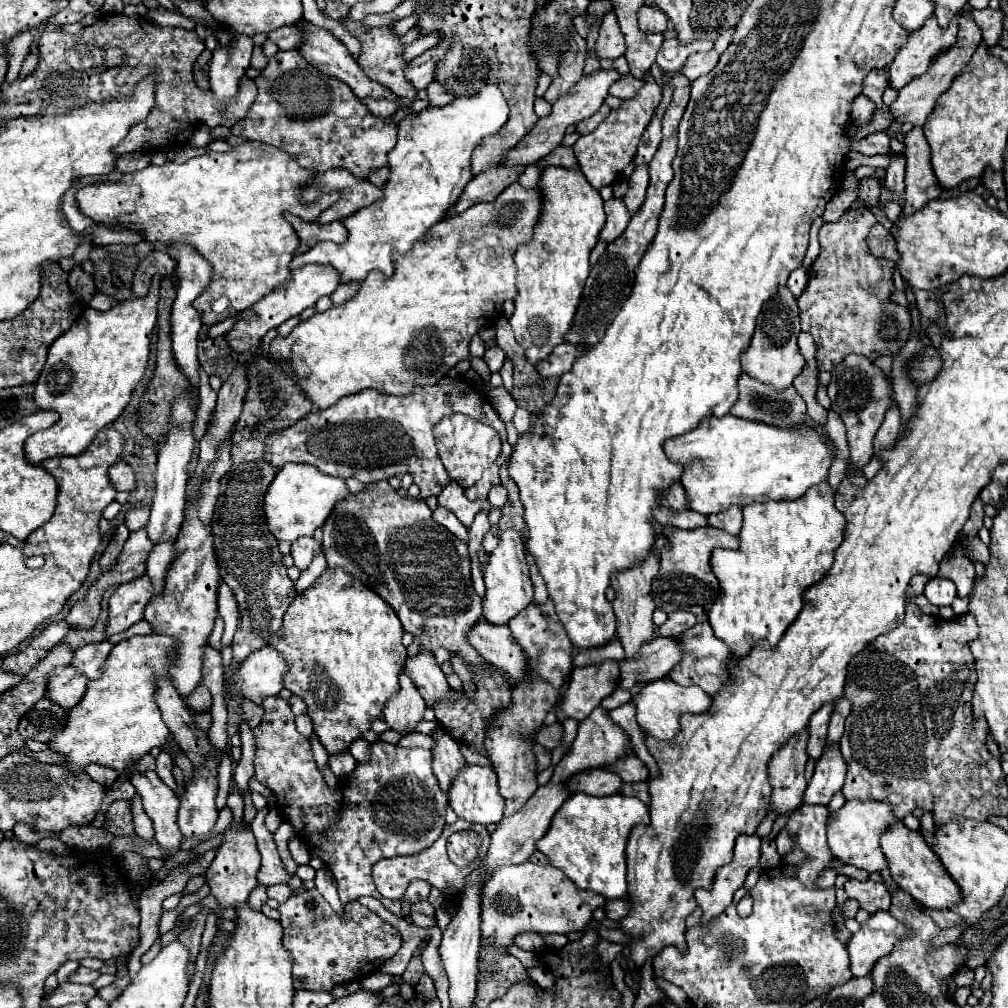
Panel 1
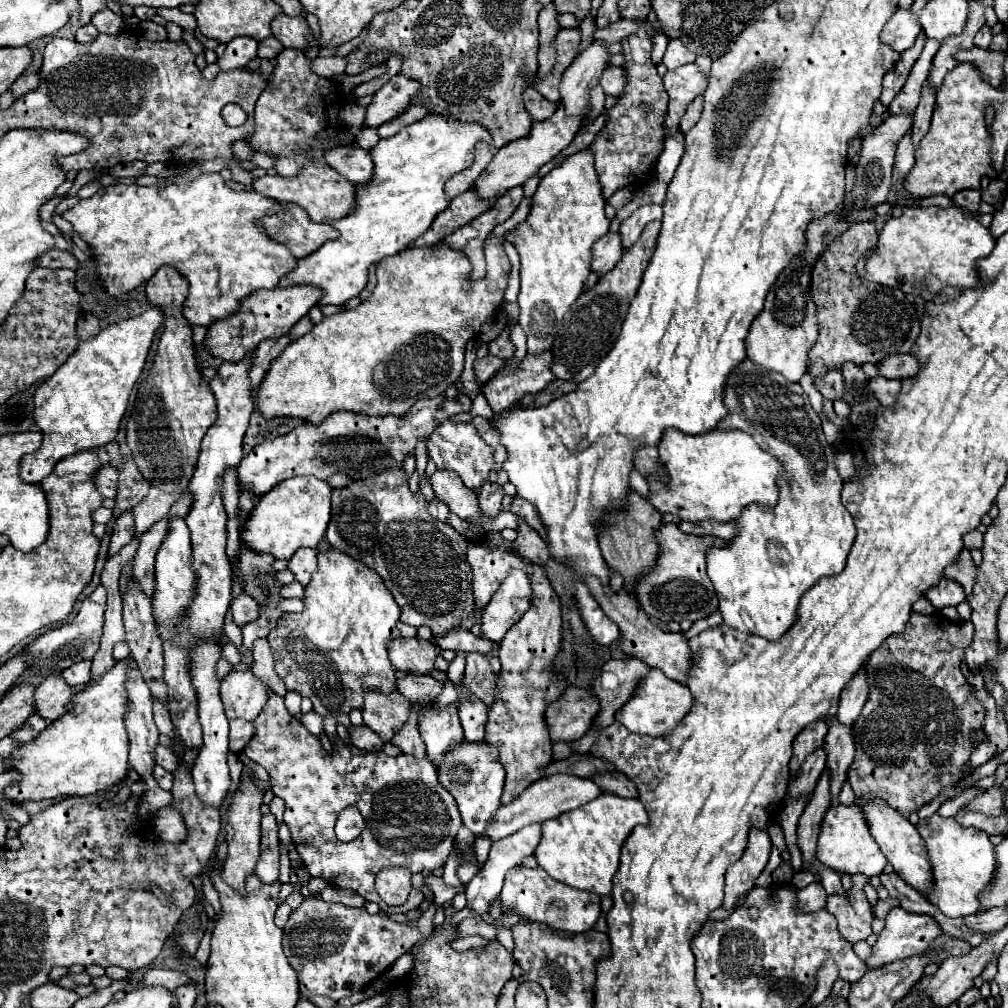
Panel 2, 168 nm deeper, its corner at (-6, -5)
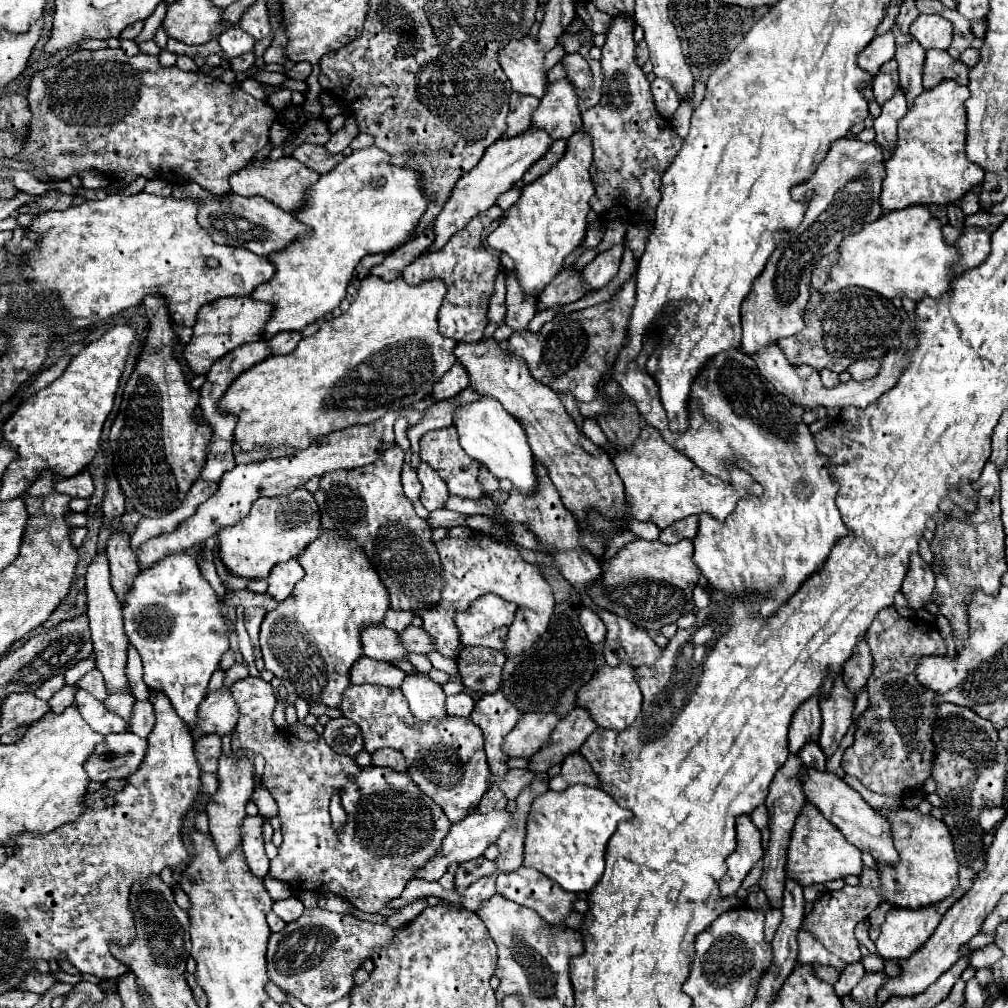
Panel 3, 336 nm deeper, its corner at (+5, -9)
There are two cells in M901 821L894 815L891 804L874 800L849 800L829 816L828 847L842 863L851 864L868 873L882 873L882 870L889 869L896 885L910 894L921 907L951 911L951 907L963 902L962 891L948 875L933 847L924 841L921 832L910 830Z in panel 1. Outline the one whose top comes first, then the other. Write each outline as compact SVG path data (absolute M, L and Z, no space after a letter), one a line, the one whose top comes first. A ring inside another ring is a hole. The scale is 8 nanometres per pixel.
M849 800L836 810L831 812L827 825L827 842L833 856L842 863L866 872L881 872L889 869L886 855L880 846L880 839L891 826L901 823L894 815L891 804L874 800L860 801Z
M902 822L894 824L882 835L880 846L886 855L892 879L901 890L910 894L918 905L935 911L951 911L951 907L963 902L958 884L948 875L946 867L933 847L924 841L919 830L910 830Z

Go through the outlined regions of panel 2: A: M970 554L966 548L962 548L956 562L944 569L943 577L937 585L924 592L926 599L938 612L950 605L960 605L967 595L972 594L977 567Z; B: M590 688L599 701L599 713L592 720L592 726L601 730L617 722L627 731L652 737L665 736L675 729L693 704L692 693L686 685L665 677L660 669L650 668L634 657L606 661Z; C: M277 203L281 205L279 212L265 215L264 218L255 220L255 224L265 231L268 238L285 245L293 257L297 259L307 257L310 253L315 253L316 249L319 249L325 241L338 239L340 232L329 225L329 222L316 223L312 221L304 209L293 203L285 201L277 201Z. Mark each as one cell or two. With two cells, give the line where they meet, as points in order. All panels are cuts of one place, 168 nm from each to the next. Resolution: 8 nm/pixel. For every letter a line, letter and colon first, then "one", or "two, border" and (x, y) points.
A: two, border (943, 576), (945, 575), (955, 580), (962, 587), (966, 595)
B: two, border (651, 668), (638, 683), (630, 698), (614, 714), (615, 721)
C: one

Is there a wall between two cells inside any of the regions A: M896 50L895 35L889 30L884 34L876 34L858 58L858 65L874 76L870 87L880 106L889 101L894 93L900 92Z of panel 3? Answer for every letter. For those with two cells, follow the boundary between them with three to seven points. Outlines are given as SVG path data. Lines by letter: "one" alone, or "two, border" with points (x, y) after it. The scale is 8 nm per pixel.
A: two, border (894, 58), (888, 60), (873, 75)

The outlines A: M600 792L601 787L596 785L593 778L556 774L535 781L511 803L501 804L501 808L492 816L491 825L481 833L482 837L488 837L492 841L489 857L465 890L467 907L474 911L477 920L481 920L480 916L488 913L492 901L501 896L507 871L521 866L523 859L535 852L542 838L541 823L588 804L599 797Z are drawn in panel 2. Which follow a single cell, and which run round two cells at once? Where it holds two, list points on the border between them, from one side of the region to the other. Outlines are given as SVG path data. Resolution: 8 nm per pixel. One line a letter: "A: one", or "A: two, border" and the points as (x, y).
A: two, border (540, 824), (524, 825), (516, 832), (503, 836), (492, 843)

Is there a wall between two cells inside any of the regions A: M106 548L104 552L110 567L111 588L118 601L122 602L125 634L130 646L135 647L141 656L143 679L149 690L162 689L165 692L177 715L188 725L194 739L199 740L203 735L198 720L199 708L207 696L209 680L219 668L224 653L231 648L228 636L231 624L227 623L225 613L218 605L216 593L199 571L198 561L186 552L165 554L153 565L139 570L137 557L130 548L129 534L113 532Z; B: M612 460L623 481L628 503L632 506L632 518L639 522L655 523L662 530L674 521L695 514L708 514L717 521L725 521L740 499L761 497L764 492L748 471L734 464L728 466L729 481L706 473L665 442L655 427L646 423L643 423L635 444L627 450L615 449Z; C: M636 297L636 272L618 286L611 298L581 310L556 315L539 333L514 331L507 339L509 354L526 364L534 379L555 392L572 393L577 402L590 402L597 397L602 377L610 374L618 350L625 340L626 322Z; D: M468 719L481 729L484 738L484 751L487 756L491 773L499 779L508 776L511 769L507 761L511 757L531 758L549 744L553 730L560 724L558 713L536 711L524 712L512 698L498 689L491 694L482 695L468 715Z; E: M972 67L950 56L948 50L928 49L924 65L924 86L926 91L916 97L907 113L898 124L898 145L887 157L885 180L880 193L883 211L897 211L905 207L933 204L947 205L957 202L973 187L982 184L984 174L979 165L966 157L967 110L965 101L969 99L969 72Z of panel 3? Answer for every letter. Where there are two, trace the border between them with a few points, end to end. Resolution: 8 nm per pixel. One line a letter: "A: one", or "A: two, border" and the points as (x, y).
A: two, border (140, 570), (132, 580), (131, 587), (123, 601)
B: one
C: one
D: two, border (523, 711), (518, 721), (503, 740), (503, 750), (510, 757)
E: two, border (967, 86), (960, 84), (952, 78), (943, 78), (926, 90)

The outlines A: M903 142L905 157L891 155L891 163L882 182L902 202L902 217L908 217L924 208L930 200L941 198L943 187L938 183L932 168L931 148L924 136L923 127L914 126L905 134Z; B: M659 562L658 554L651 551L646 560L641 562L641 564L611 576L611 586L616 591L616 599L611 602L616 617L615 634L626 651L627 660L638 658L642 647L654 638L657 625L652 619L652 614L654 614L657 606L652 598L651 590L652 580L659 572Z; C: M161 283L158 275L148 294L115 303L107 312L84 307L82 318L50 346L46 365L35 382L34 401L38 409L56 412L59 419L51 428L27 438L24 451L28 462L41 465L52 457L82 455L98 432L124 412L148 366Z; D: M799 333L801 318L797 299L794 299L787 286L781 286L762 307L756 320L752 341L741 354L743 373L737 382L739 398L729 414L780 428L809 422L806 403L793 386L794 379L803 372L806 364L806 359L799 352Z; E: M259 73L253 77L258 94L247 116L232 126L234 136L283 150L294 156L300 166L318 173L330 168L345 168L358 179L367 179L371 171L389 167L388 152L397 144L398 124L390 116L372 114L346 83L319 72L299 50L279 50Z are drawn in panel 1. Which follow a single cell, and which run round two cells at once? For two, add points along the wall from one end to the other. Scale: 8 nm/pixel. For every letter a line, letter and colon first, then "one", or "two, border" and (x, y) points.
A: two, border (905, 157), (904, 190), (901, 200)
B: one
C: one
D: two, border (743, 373), (775, 389), (784, 389), (792, 385)
E: one

